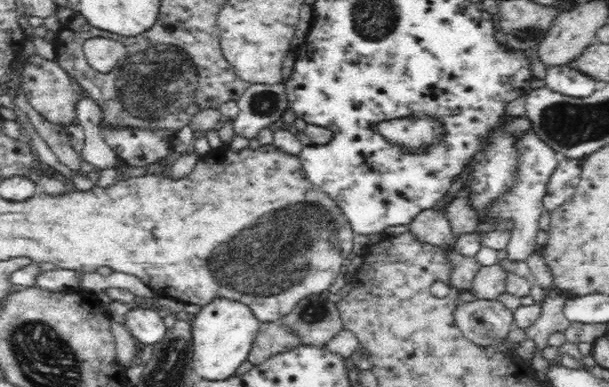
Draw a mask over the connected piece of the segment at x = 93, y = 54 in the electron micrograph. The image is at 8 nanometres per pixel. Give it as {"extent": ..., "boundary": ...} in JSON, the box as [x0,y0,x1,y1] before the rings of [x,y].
{"extent":[82,36,126,73],"boundary":[[[98,36],[84,41],[82,52],[94,70],[108,73],[126,55],[126,48],[120,41],[107,36]]]}

